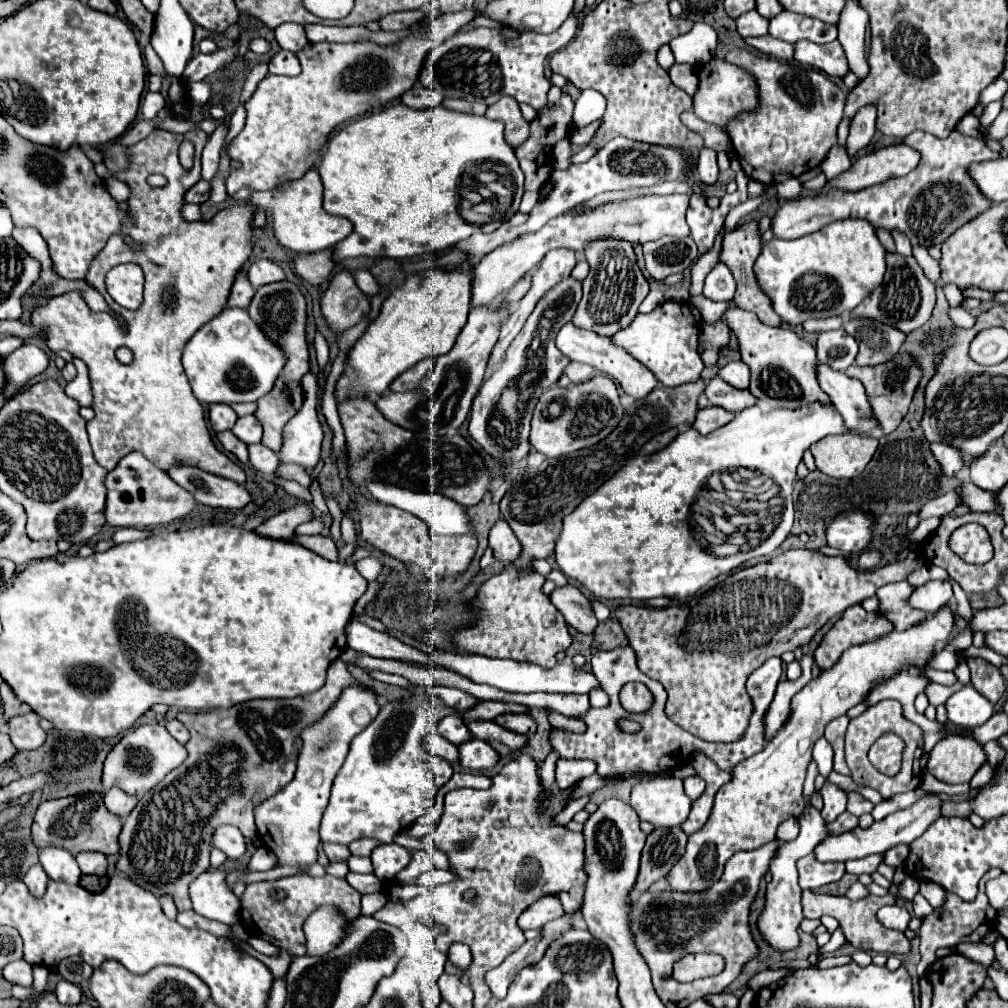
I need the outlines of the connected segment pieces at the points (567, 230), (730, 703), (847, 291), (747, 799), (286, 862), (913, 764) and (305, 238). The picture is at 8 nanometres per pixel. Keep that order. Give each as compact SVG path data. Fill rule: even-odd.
M670 194L670 196L640 196L624 202L608 202L596 208L576 206L562 216L552 218L546 226L536 232L522 234L512 242L492 250L486 254L480 264L474 266L474 282L472 282L472 306L484 306L498 298L504 290L510 290L518 280L522 280L532 268L540 264L552 248L572 248L576 252L584 252L586 244L594 240L626 240L630 244L646 244L658 240L662 236L688 238L690 228L686 224L690 194Z
M788 550L774 556L770 562L756 564L728 576L738 578L738 584L726 584L726 580L718 582L706 594L694 596L686 604L668 608L620 606L616 616L630 638L630 646L636 650L640 670L666 688L666 716L702 740L734 742L742 738L752 714L752 700L748 698L744 684L756 668L760 668L772 656L782 656L784 652L806 646L830 618L866 598L872 598L882 584L906 580L906 576L922 564L924 558L910 550L904 560L884 568L858 572L850 566L846 556L822 556L810 550Z
M836 220L822 230L802 236L798 240L770 240L770 244L762 248L762 254L754 264L754 274L762 292L770 298L774 312L788 324L802 324L810 318L846 316L848 312L852 312L862 302L862 298L868 296L882 282L886 270L884 256L886 250L880 244L876 230L870 222Z
M946 604L932 618L926 618L926 620L914 624L912 628L904 630L904 632L892 630L886 636L882 636L882 638L878 638L874 642L866 642L866 644L858 644L858 646L848 648L832 668L820 670L816 674L816 678L812 678L792 698L792 718L786 722L786 726L764 746L762 752L758 752L756 756L746 758L744 762L740 762L734 768L734 778L730 780L730 784L724 784L718 790L716 800L714 800L714 808L712 808L708 822L702 826L700 832L694 832L688 838L688 846L686 846L684 856L668 872L668 884L670 884L672 892L704 892L704 890L708 890L712 882L720 880L720 876L724 872L726 860L736 850L740 850L740 848L756 848L756 846L764 846L764 844L772 842L772 838L776 836L776 828L784 820L798 818L804 812L802 786L804 786L804 780L806 780L808 764L812 762L812 746L824 734L824 726L832 718L842 716L852 706L856 706L862 700L866 700L866 696L872 692L872 688L876 688L878 684L888 682L900 670L904 670L904 668L922 670L930 662L930 658L936 654L938 646L942 648L942 646L950 644L950 640L954 638L952 636L954 630L956 630L956 612L954 612L952 604Z
M348 686L342 690L340 698L330 706L330 710L302 730L302 748L300 748L296 770L296 776L290 784L286 784L282 790L278 790L274 796L266 798L254 808L256 814L256 826L258 826L258 838L264 842L266 848L270 848L278 856L278 868L270 872L246 872L234 870L228 876L228 886L232 886L236 880L256 882L256 880L276 880L282 876L304 872L302 866L308 866L316 862L316 848L320 844L320 820L328 806L330 788L332 782L342 768L350 742L372 718L376 718L380 710L378 694L372 688L366 686Z
M882 700L874 706L870 706L862 716L858 718L852 718L850 720L850 726L848 726L848 732L846 732L846 762L848 762L848 768L852 772L852 780L860 786L870 786L874 790L878 790L884 798L892 798L900 792L908 792L908 790L916 790L920 786L920 780L922 780L922 770L920 770L920 754L922 754L922 748L924 748L924 736L922 736L922 730L920 726L908 722L904 716L902 716L902 706L900 702L896 700ZM886 732L894 732L894 734L900 734L900 738L904 738L906 742L906 748L904 748L904 766L900 770L900 774L896 774L894 778L888 778L884 774L880 774L868 760L868 750L870 746Z
M308 170L300 180L286 182L284 186L280 186L280 190L274 188L269 191L254 191L250 194L250 202L272 214L272 228L276 240L280 242L280 246L298 254L334 248L354 228L348 218L326 214L326 210L322 208L322 182L318 170Z

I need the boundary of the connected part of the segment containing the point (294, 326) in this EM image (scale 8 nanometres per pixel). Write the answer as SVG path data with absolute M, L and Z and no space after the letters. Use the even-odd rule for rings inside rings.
M284 280L284 282L272 284L272 286L258 288L254 300L248 306L248 312L252 314L252 318L256 322L260 322L260 326L264 326L264 332L274 342L280 342L280 346L284 346L284 350L288 354L288 362L286 362L284 370L280 372L276 386L272 388L272 392L268 392L264 398L258 400L258 410L254 412L254 416L264 426L262 444L274 452L280 452L282 428L300 410L302 398L304 398L300 380L308 372L308 346L306 346L306 332L304 332L306 330L306 300L296 284Z

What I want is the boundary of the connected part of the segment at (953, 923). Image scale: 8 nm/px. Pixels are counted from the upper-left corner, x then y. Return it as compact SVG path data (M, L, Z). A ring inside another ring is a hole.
M990 868L982 882L980 882L980 892L976 896L974 902L963 901L956 894L947 891L947 898L944 900L944 904L938 908L938 912L934 910L930 916L926 916L922 920L922 926L918 930L918 938L920 938L920 962L918 962L918 976L924 976L928 972L928 968L936 962L936 950L938 948L946 948L946 946L958 946L960 942L972 942L972 940L982 940L988 930L994 928L996 924L996 912L994 908L988 904L988 898L986 898L986 892L984 892L984 884L990 880L990 878L996 878L1000 876L1002 870L1000 868Z

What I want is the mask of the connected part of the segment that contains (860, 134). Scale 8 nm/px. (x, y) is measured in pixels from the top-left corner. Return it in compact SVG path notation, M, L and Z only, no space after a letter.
M872 106L860 110L860 114L856 114L856 118L850 124L850 134L848 134L848 156L854 158L854 154L862 148L866 148L870 144L870 140L874 138L876 132L876 110L872 110Z

